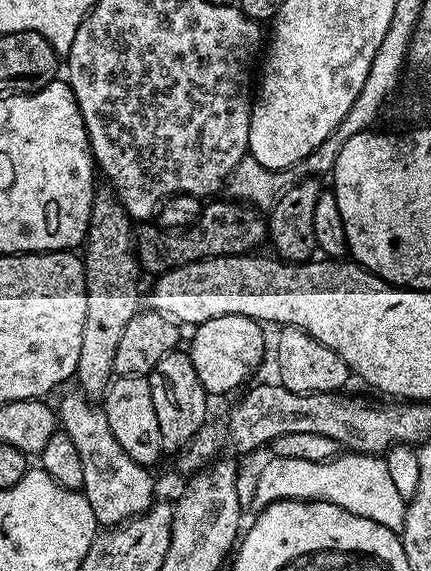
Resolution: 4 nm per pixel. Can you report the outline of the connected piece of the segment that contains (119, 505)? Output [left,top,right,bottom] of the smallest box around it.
[58,390,157,526]

